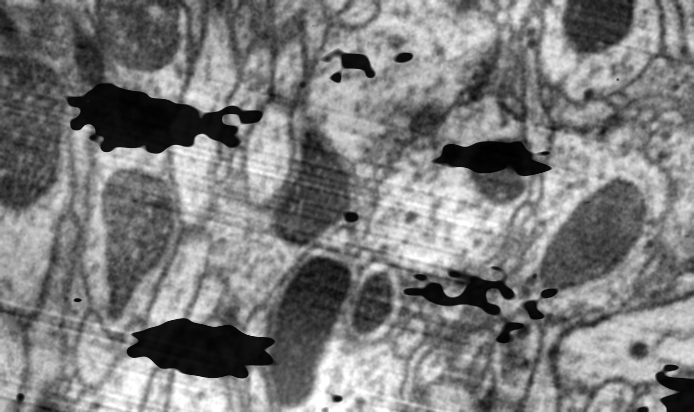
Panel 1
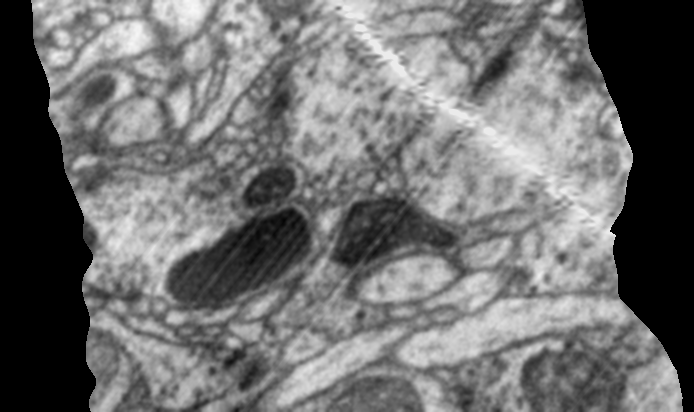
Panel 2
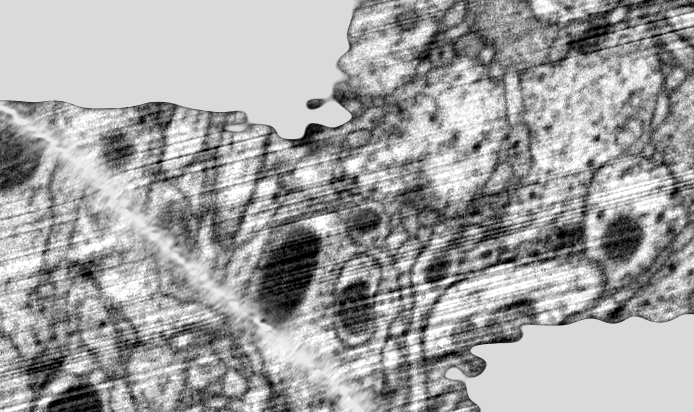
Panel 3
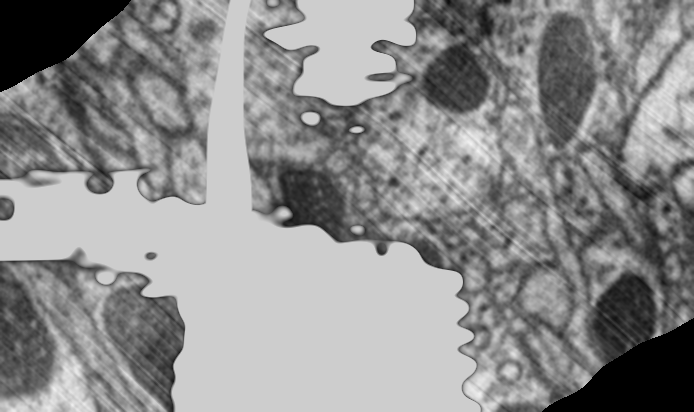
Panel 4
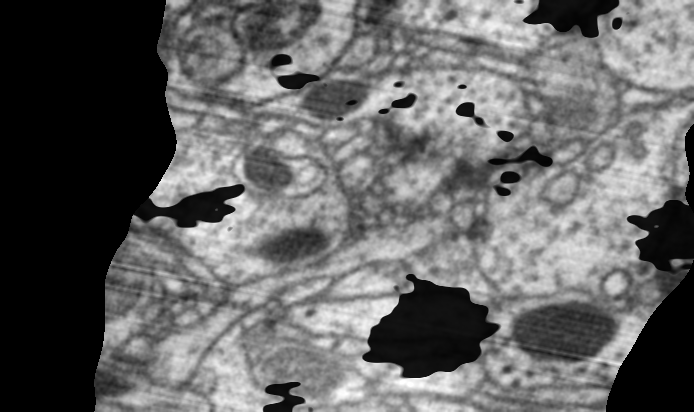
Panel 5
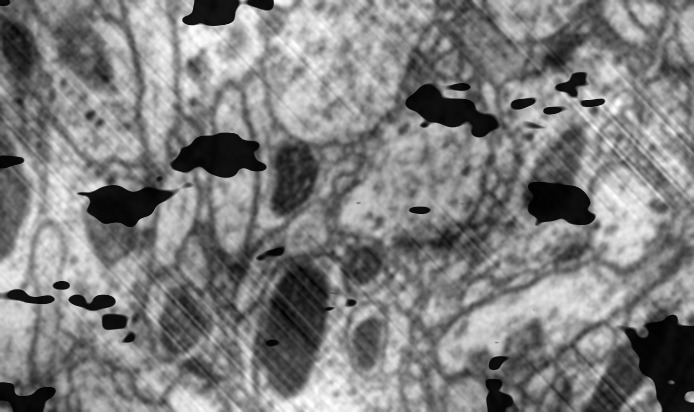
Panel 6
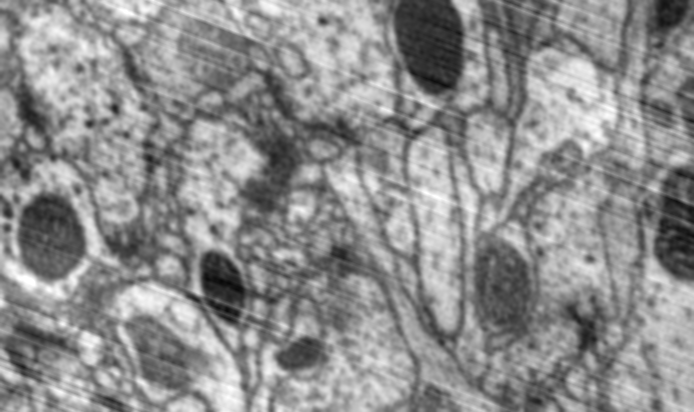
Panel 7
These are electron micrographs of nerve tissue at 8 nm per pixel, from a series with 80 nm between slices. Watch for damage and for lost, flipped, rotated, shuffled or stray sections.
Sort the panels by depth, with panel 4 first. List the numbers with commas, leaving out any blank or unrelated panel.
4, 1, 2, 6, 3, 5, 7

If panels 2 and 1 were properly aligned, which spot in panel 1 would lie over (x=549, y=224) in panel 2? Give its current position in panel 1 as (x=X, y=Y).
(x=305, y=25)

